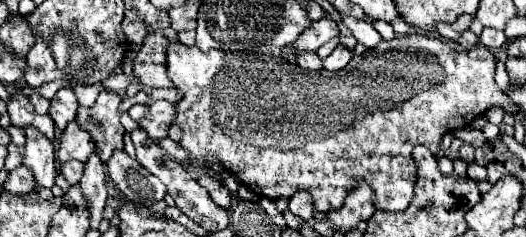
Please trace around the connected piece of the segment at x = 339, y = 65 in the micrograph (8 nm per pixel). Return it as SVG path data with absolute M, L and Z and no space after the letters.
M337 45L333 49L333 53L323 59L323 67L327 71L339 71L339 69L343 69L351 61L351 57L353 57L351 49L347 49L345 45Z

